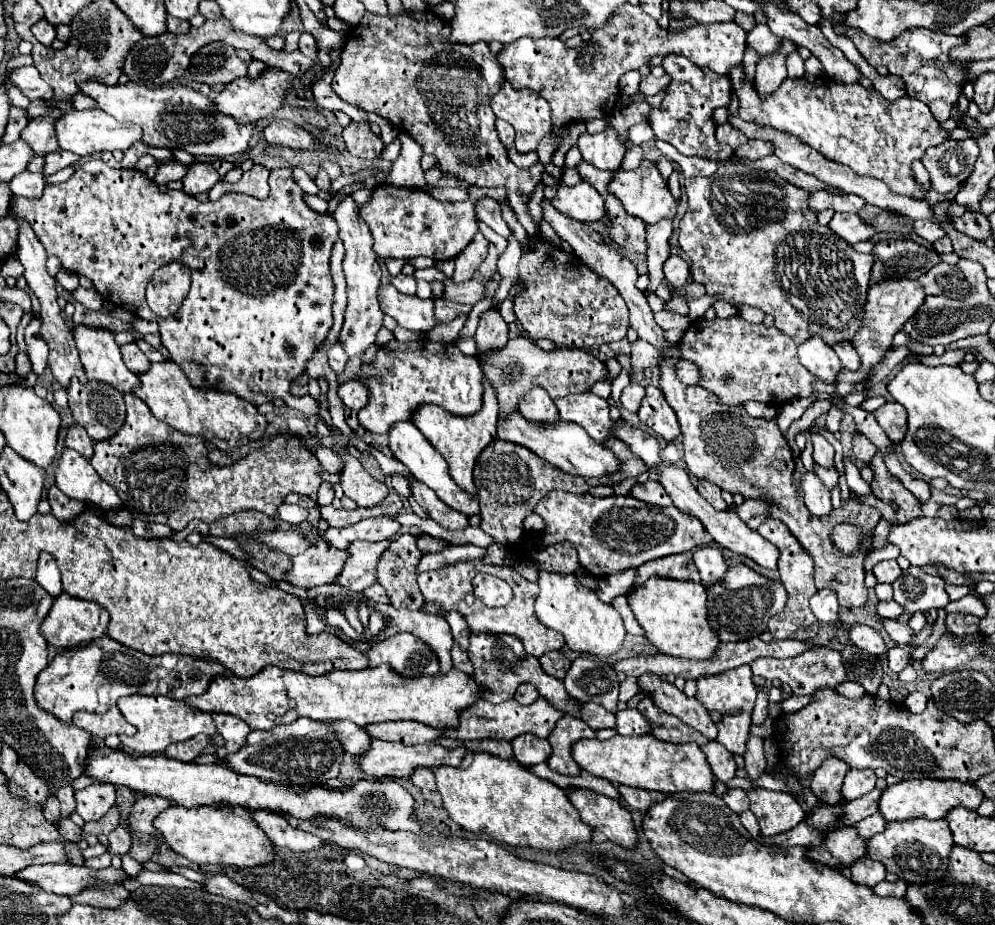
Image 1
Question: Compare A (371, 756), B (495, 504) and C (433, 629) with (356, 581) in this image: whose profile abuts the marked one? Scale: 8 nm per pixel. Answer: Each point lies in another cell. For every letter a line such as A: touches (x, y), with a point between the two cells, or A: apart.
A: apart
B: apart
C: touches (348, 588)

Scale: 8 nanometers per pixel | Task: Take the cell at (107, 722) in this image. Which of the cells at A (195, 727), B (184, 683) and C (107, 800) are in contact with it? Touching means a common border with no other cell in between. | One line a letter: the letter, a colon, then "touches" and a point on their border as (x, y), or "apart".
A: touches (128, 722)
B: touches (91, 711)
C: apart

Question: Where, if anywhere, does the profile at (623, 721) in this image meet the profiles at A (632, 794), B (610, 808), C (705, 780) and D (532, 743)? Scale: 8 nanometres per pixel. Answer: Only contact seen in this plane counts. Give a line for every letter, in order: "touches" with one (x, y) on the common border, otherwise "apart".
A: apart
B: apart
C: touches (633, 736)
D: apart

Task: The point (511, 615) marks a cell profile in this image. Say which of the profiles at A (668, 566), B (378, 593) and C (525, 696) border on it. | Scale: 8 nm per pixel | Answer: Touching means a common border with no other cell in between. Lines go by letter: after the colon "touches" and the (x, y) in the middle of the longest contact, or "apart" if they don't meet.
A: apart
B: apart
C: apart

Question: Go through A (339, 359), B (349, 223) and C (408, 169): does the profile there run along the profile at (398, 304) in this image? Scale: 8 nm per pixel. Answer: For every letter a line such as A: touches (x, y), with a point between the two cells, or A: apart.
A: apart
B: touches (378, 300)
C: apart

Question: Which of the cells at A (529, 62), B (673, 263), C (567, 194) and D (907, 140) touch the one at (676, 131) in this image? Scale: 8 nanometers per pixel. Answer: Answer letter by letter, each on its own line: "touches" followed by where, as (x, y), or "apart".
A: touches (694, 64)
B: apart
C: apart
D: touches (730, 83)

